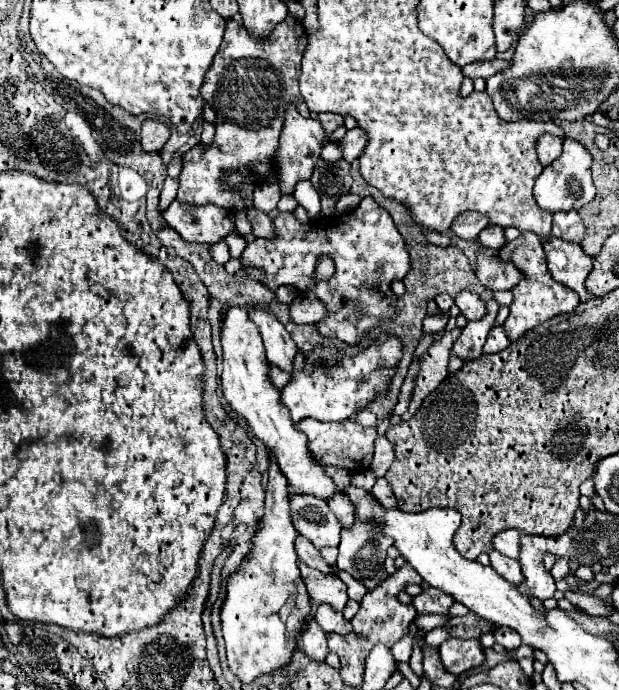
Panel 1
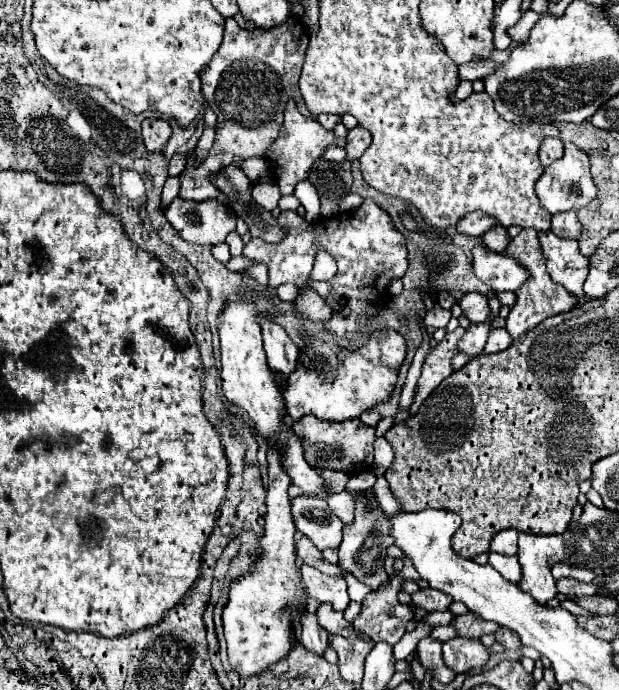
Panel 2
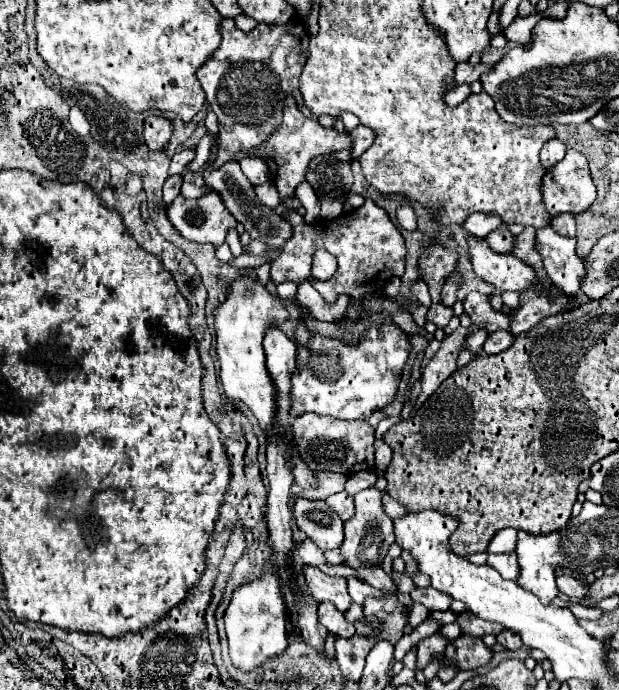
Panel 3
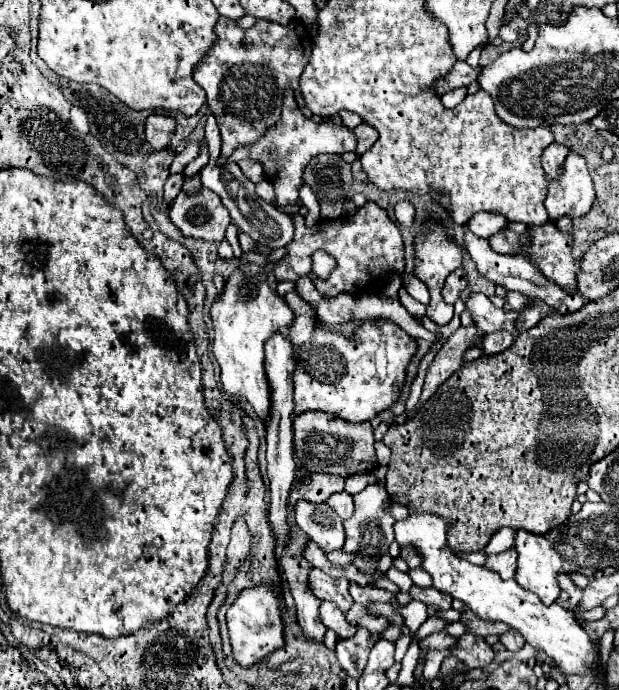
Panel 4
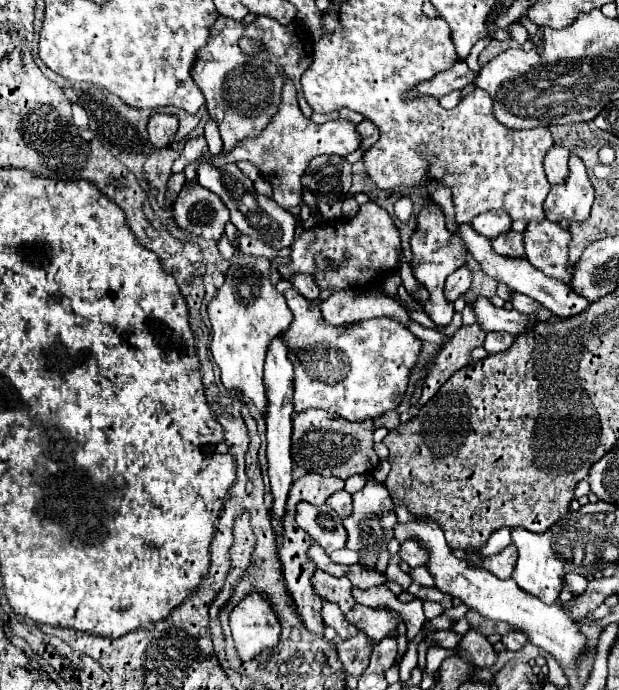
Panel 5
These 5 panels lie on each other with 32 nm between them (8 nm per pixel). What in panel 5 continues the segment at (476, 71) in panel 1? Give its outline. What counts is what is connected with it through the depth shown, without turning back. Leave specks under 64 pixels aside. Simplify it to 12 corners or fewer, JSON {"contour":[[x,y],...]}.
{"contour":[[464,60],[422,82],[408,96],[442,98],[476,80]]}

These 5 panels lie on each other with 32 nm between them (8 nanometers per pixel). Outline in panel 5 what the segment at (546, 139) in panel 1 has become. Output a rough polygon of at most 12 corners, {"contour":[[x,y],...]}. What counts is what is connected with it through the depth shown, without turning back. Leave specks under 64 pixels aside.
{"contour":[[552,146],[544,156],[550,184],[560,184],[568,172],[568,148]]}

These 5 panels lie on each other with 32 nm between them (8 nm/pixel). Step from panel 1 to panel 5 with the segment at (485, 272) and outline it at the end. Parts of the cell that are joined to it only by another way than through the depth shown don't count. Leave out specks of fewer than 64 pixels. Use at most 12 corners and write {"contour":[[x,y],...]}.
{"contour":[[470,224],[462,240],[482,272],[560,318],[588,300],[544,276],[526,258],[500,256]]}

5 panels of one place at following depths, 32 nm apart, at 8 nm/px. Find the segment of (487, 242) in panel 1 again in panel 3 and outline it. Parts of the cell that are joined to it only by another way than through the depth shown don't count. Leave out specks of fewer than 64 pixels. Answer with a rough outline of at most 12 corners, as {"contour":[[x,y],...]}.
{"contour":[[504,224],[484,240],[494,252],[508,254],[514,236]]}

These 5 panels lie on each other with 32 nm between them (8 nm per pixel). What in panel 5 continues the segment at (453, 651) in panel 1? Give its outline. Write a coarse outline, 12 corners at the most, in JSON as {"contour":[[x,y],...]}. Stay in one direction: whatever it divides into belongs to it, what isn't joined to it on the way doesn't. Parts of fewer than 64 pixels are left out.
{"contour":[[476,630],[462,636],[456,654],[478,668],[496,662],[492,644]]}

